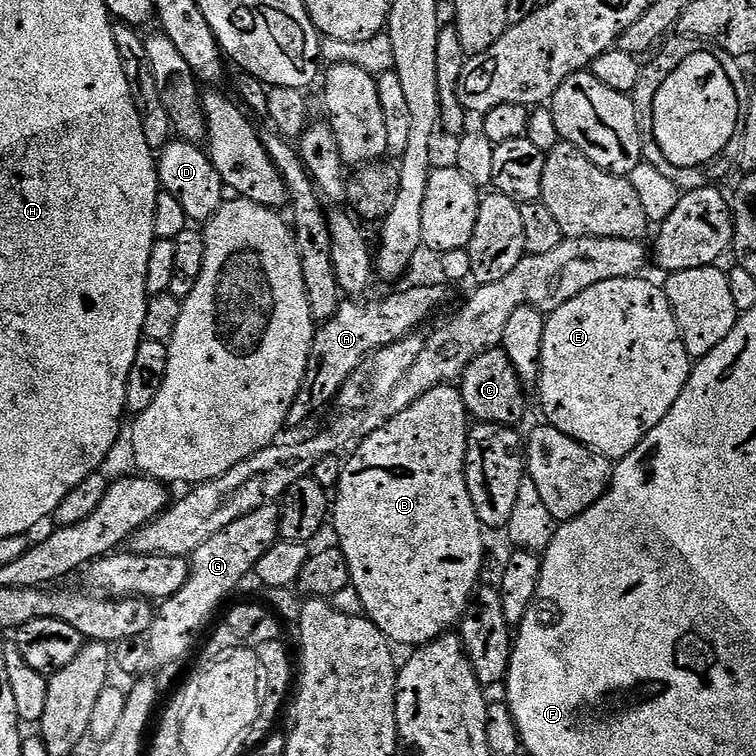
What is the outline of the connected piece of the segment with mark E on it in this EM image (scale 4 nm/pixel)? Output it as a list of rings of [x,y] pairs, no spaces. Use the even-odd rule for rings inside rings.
[[[627,276],[598,282],[598,286],[582,290],[578,298],[570,298],[570,302],[555,308],[544,321],[538,383],[543,419],[613,462],[632,453],[638,442],[670,414],[670,406],[678,402],[678,394],[682,394],[694,367],[680,337],[668,295],[659,283],[651,284],[644,279]]]

